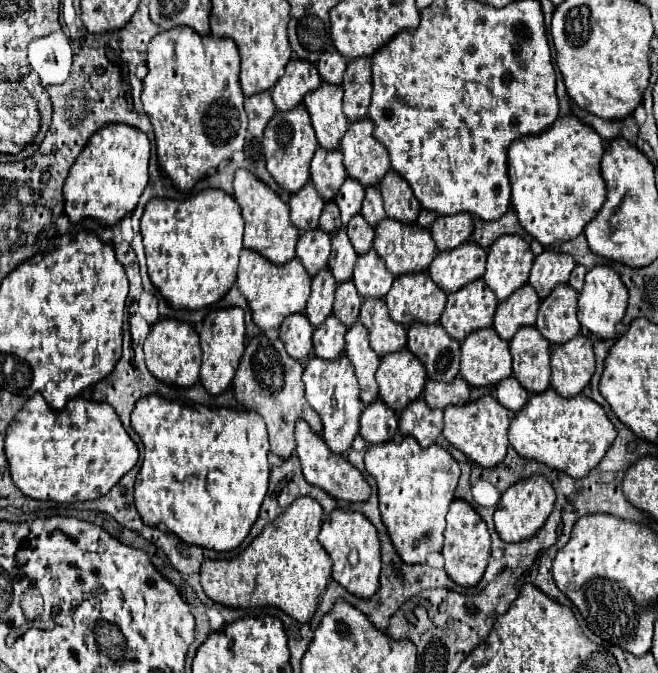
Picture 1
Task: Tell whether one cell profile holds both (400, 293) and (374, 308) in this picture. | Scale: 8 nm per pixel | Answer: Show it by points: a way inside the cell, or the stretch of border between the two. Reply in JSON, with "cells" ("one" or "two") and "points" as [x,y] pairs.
{"cells":"two","points":[[383,298],[383,300],[386,302],[390,317],[392,317],[394,321],[397,321],[398,323],[405,325],[407,328]]}

